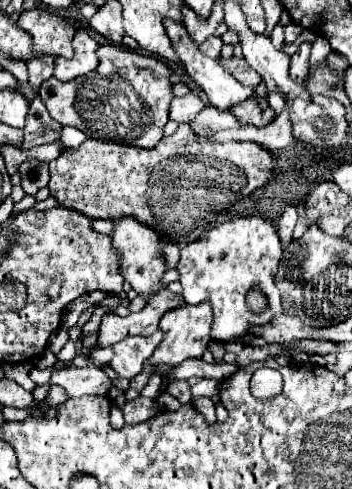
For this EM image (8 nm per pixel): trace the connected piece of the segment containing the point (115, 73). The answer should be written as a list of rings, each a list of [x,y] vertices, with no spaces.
[[[100,44],[98,58],[100,58],[98,68],[90,72],[90,76],[78,76],[78,80],[70,80],[70,82],[60,82],[58,78],[52,76],[50,80],[46,80],[46,84],[42,84],[38,94],[46,104],[50,116],[62,126],[74,126],[82,130],[92,140],[154,148],[162,138],[162,130],[168,122],[170,100],[174,98],[172,82],[170,82],[170,76],[174,74],[172,68],[164,60],[158,60],[154,56],[144,56],[128,48],[118,48],[114,44]]]

